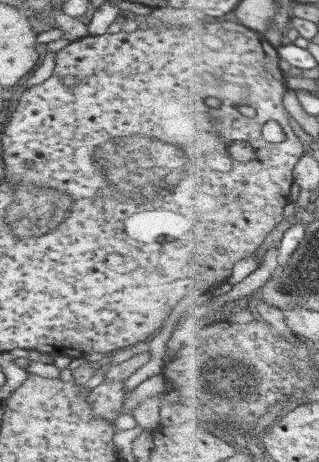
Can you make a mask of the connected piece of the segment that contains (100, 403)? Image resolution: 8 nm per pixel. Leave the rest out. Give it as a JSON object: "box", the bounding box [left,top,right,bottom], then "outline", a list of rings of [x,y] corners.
{"box":[88,381,124,421],"outline":[[[124,381],[103,382],[89,393],[88,403],[93,417],[114,421],[118,417],[120,407],[124,405]]]}

